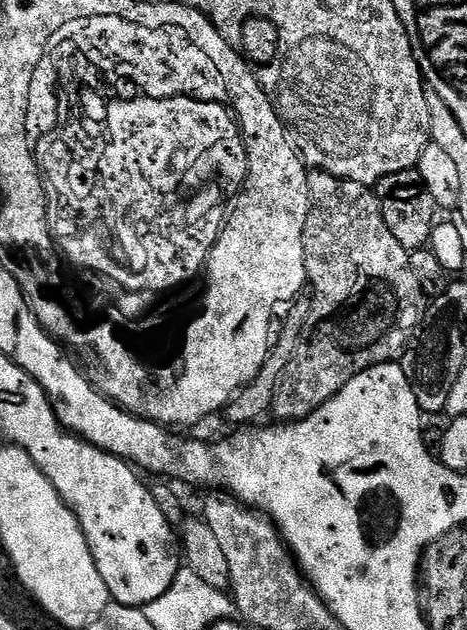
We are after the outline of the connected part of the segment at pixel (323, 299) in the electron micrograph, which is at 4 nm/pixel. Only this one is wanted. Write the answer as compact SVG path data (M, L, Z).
M316 169L309 171L309 216L305 226L305 273L308 282L311 284L311 291L313 287L313 295L311 294L309 299L309 312L307 313L307 321L301 330L301 340L295 345L295 353L291 357L291 361L287 361L277 386L271 412L272 418L275 417L274 420L296 421L306 419L308 415L319 410L327 400L335 397L335 393L339 393L339 389L343 389L343 385L347 385L347 381L351 381L359 373L363 373L375 365L395 363L400 360L401 356L405 354L409 340L413 338L417 328L420 327L421 316L424 315L427 306L425 291L421 288L421 279L413 272L409 259L411 259L410 252L406 251L403 245L399 245L399 241L395 241L395 237L391 237L391 229L387 229L387 221L383 221L381 200L366 184L356 183L350 179L340 179L326 171Z

